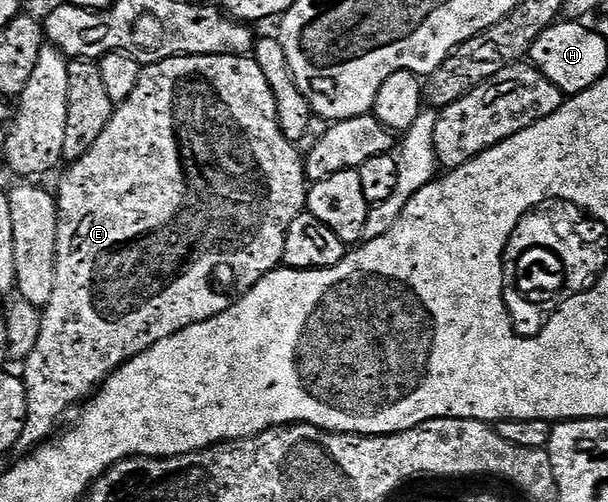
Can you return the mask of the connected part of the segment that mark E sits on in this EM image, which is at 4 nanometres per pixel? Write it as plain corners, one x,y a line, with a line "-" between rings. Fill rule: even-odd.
253,55
245,56
173,56
167,60
161,60
155,64
145,65
140,74
140,82
136,82
136,90
132,90
132,94
128,94
128,98
123,104
117,105
112,114
112,118
108,118
108,126
104,126
100,138
96,138
92,150
88,150
88,154
84,154
84,158
73,161
69,165
70,168
62,176
62,181
56,187
56,199
58,202
58,229
56,230
56,286
52,290
52,298
46,303
46,307
42,309
42,325
40,326
40,339
36,342
36,350
32,350
32,354
28,354
28,358
24,362
24,370
21,369
20,375
26,382
26,393
28,394
28,418
24,426
24,434
20,434
20,442
18,448
22,450
33,450
39,444
51,439
55,435
54,427
58,424
58,419
69,410
70,407
81,405
106,380
113,372
120,367
121,364
127,364
133,356
140,354
144,350
148,350
160,342
164,338
168,338
172,334
176,334
180,330
184,330
193,324
204,322
213,316
219,316
224,310
228,310
234,304
238,297
242,296
252,286
256,286
256,282
260,282
267,274
273,272
275,268
282,264
282,255
284,254
284,238
286,237
286,228
292,226
292,222
296,219
306,206
306,193
308,191
308,181
306,179
306,166
304,156
297,151
295,144
288,142
288,138
284,138
284,134
280,130
280,122
276,118
276,98
272,98
272,86
268,86
268,78
264,78
264,70
260,70
260,66
254,61

